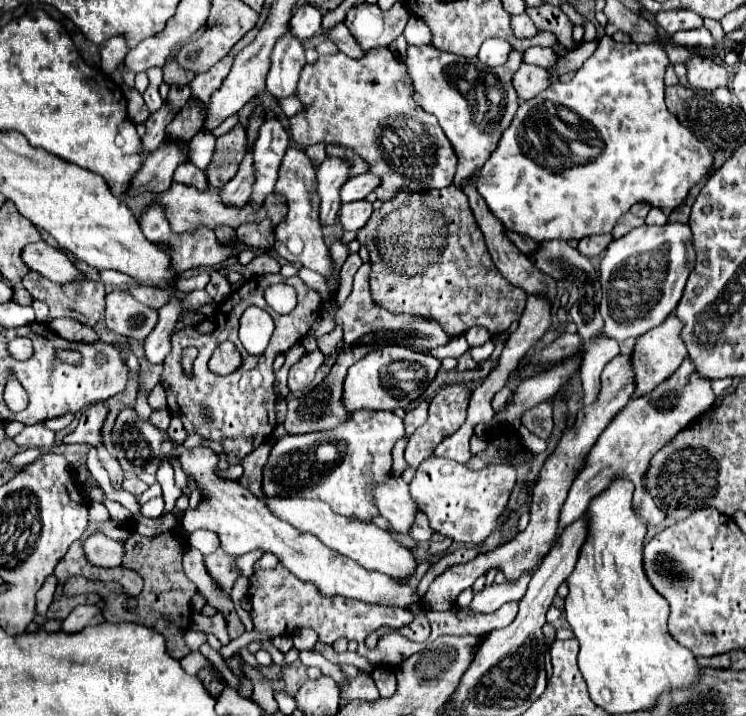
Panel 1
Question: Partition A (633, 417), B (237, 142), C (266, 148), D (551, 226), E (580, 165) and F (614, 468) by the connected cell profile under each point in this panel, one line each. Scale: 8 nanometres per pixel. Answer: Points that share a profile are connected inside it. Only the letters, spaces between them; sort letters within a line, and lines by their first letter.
A F
B
C
D E

